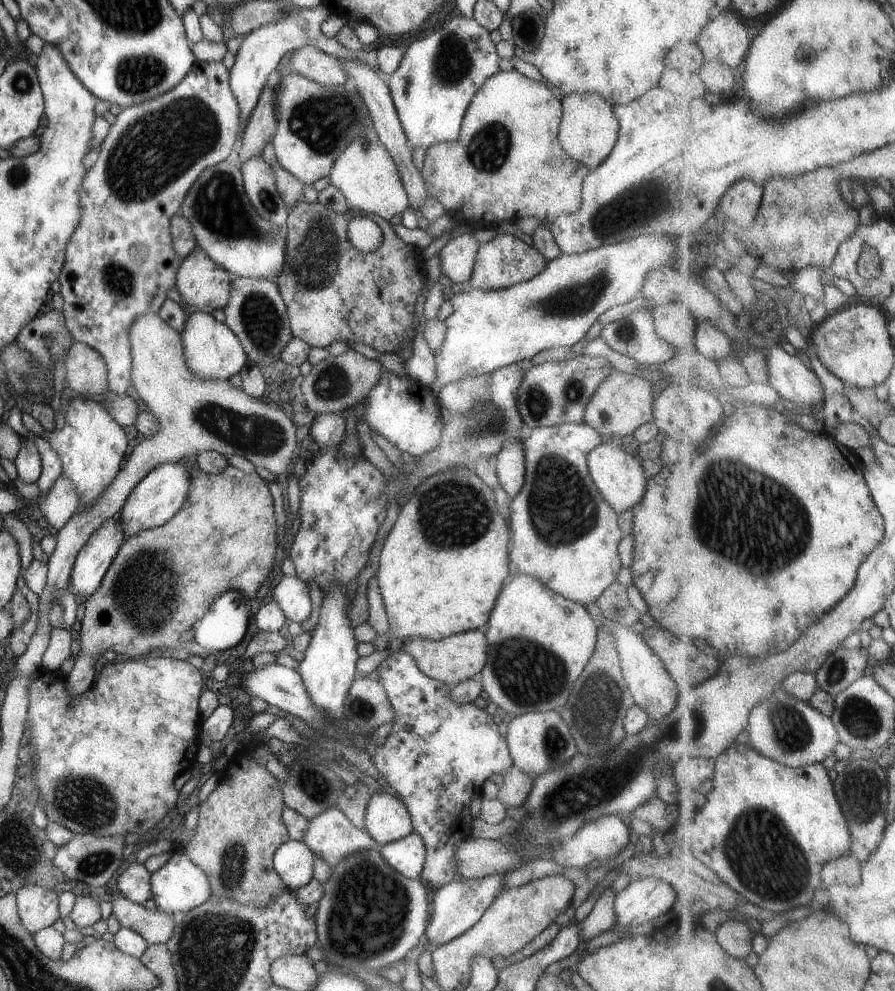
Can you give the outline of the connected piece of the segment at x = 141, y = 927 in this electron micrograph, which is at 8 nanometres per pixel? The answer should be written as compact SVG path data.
M122 895L111 902L111 907L119 926L139 934L148 946L165 945L171 937L174 928L171 915L160 912L158 909L146 909L143 905L134 904Z

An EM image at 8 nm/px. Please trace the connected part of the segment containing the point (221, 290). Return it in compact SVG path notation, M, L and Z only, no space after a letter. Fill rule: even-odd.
M197 248L193 249L191 254L179 264L175 276L175 289L181 298L180 303L177 304L183 311L185 319L195 312L211 314L215 309L223 309L227 304L229 282L233 278L231 273L223 270L221 266L217 266L213 260L209 260L205 256L205 252L201 252Z

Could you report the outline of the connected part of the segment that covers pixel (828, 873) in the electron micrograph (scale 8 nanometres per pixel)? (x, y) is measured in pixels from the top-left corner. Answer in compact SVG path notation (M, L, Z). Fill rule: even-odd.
M854 855L839 856L823 866L822 880L825 888L835 884L859 886L861 884L861 863Z

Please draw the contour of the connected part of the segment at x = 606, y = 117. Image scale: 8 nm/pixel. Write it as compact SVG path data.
M597 92L585 94L571 93L560 101L561 117L558 125L557 140L565 156L583 164L588 171L595 169L613 149L618 138L618 124L609 106Z

